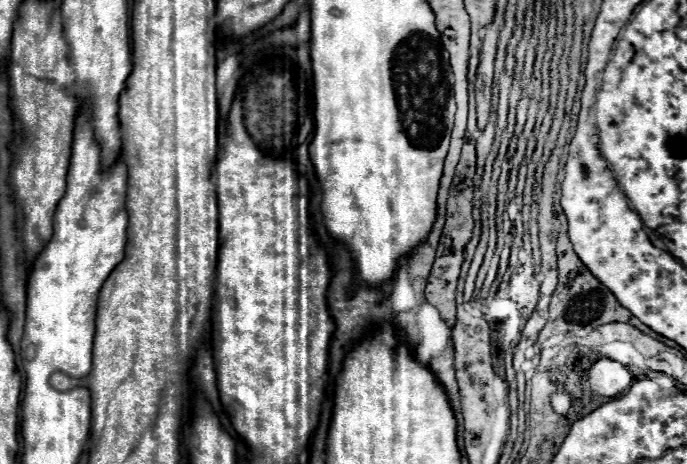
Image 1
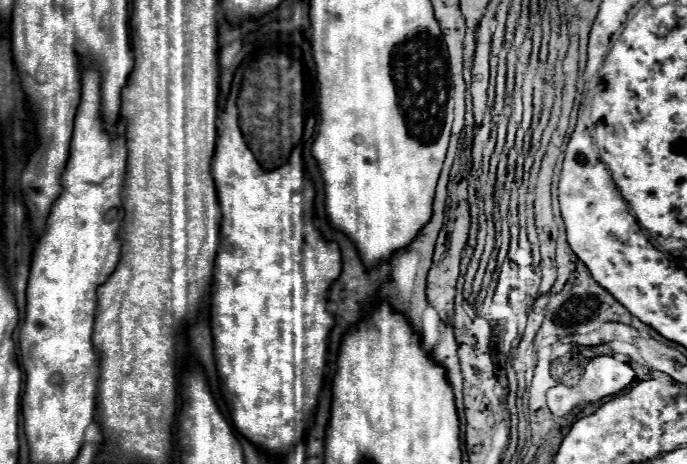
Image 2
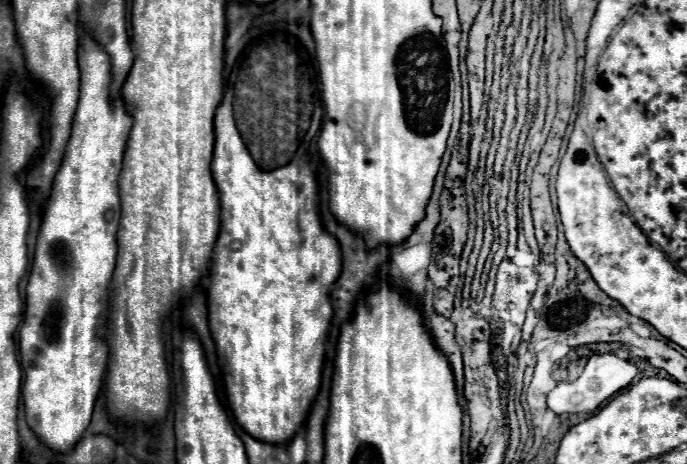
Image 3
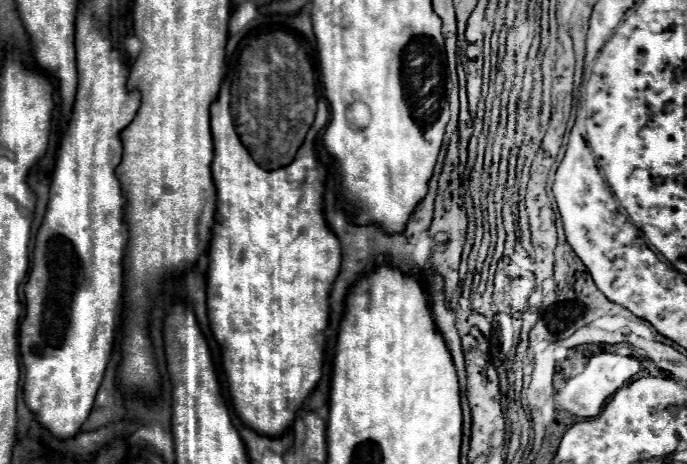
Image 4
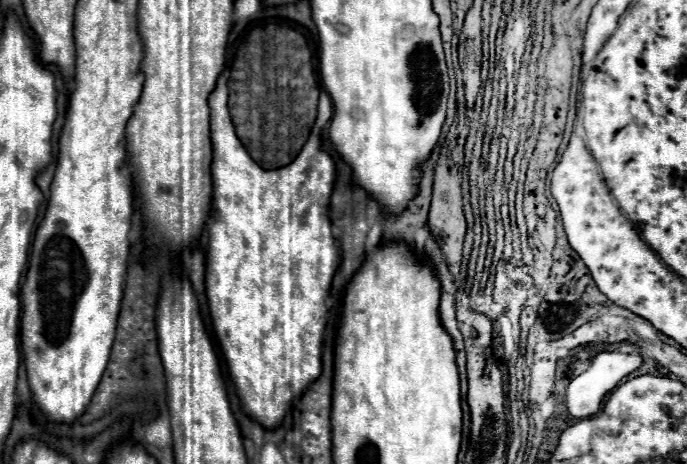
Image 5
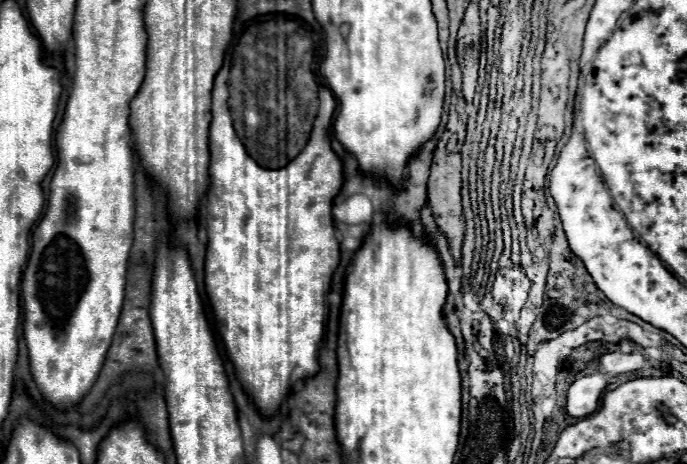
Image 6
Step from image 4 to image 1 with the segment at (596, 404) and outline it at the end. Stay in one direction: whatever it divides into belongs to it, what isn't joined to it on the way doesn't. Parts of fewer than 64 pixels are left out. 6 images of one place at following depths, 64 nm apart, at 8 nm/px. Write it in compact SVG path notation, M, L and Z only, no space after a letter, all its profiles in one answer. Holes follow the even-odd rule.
M600 358L598 362L592 364L592 368L588 372L588 380L590 380L590 388L594 394L616 396L630 384L632 376L630 376L628 368L622 366L620 362ZM556 392L552 396L552 408L558 412L558 414L566 414L568 408L570 408L570 396L568 394L562 394L562 392Z

